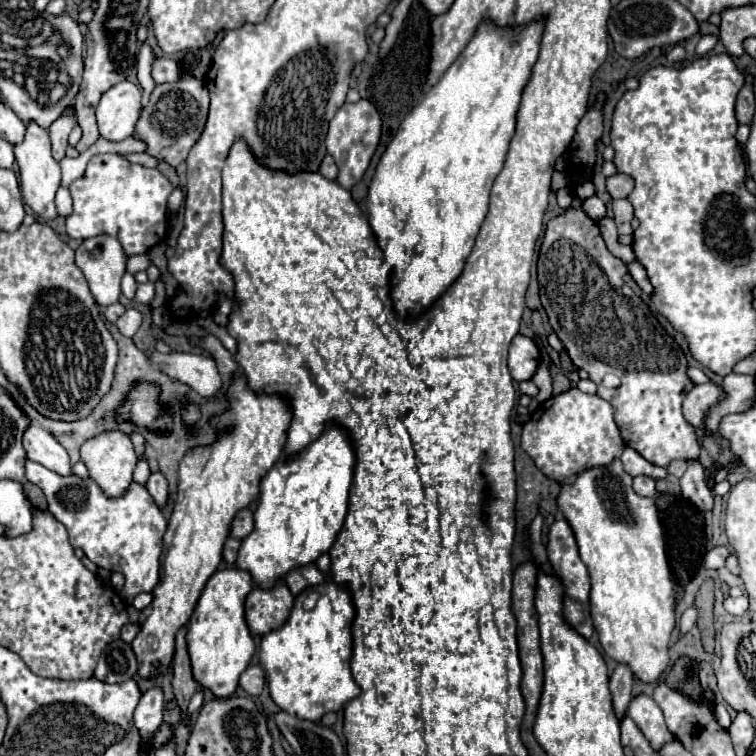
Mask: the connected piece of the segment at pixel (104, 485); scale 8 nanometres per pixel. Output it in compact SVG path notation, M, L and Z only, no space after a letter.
M109 431L109 433L101 433L89 439L81 447L81 461L87 465L89 477L101 487L101 491L107 497L121 497L133 481L133 469L137 465L137 455L127 435L123 435L121 431Z

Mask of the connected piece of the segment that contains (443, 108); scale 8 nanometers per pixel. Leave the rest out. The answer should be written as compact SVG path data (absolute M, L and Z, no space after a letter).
M545 17L533 19L527 25L497 25L491 19L483 19L471 41L467 43L467 47L463 49L463 53L455 59L455 63L443 73L443 77L421 96L419 105L415 105L415 109L401 121L395 137L391 139L391 143L387 145L385 153L381 155L381 161L377 165L377 171L373 175L373 181L369 185L369 195L367 195L367 211L369 211L369 225L379 241L379 247L383 251L385 263L393 269L393 277L391 277L391 297L395 303L395 309L399 313L407 313L407 317L411 317L411 313L419 313L419 309L427 309L427 305L431 305L431 301L435 301L435 297L439 297L439 293L443 293L443 289L447 289L447 285L451 285L451 281L455 281L465 265L465 259L469 257L473 245L475 245L475 237L481 229L481 223L487 215L487 205L489 205L489 191L493 187L495 177L499 175L499 171L503 169L505 157L507 157L507 149L509 149L509 141L515 133L515 115L519 111L519 103L521 103L521 93L525 89L525 85L531 79L531 69L539 57L539 45L541 45L541 35L545 31Z

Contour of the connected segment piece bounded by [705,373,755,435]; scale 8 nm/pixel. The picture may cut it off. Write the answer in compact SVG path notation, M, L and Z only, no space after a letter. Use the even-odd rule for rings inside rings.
M731 373L721 381L721 389L725 397L709 409L709 415L705 421L707 435L715 435L723 415L747 411L755 403L755 379L751 375Z

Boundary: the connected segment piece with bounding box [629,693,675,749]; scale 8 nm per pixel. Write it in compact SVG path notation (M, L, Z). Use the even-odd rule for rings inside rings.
M645 693L633 697L629 703L629 717L639 725L639 729L645 733L645 737L651 741L651 745L655 749L659 749L659 745L663 745L667 741L675 741L675 737L671 737L671 733L663 721L663 713L661 713L659 705L653 701L653 697L649 697Z

